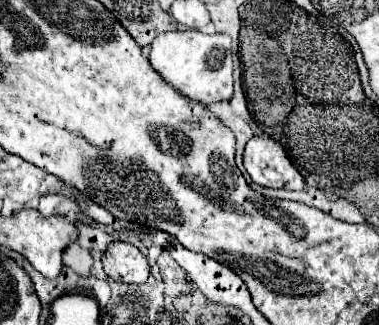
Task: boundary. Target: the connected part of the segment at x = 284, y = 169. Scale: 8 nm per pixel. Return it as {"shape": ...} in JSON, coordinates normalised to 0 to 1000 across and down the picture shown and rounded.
{"shape":[[[662,422],[646,446],[641,508],[678,569],[773,588],[805,575],[799,538],[778,520],[736,434],[715,422]]]}

